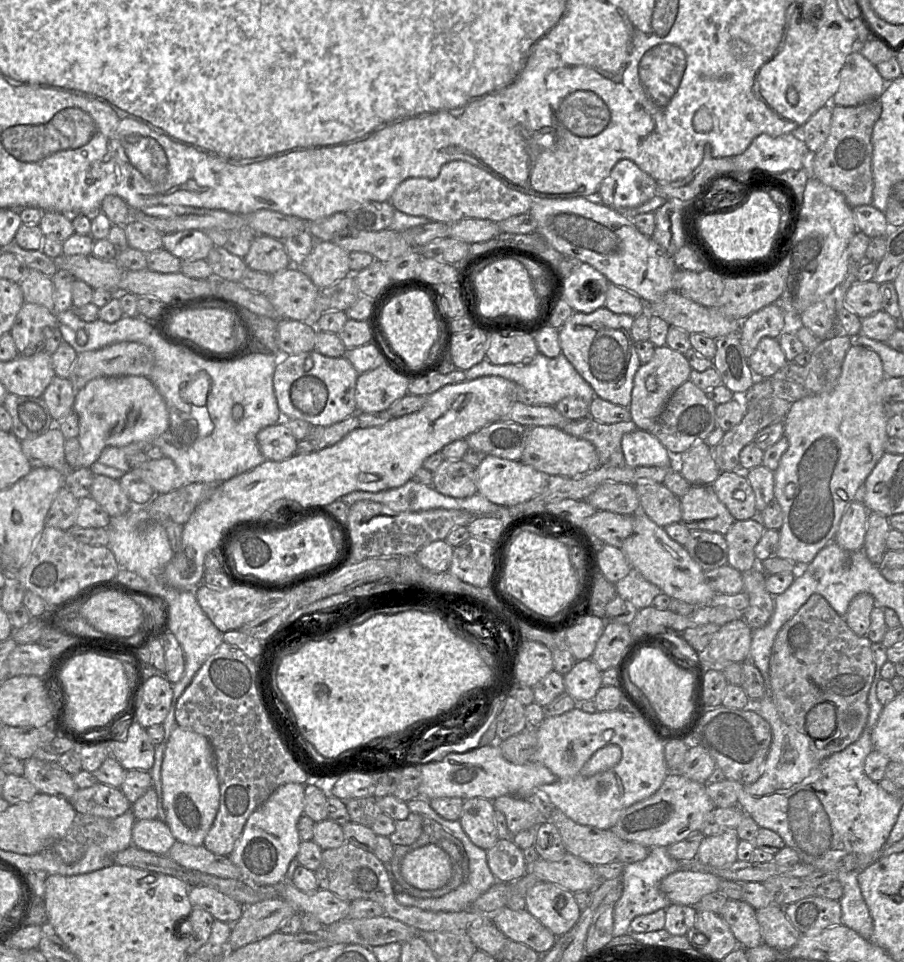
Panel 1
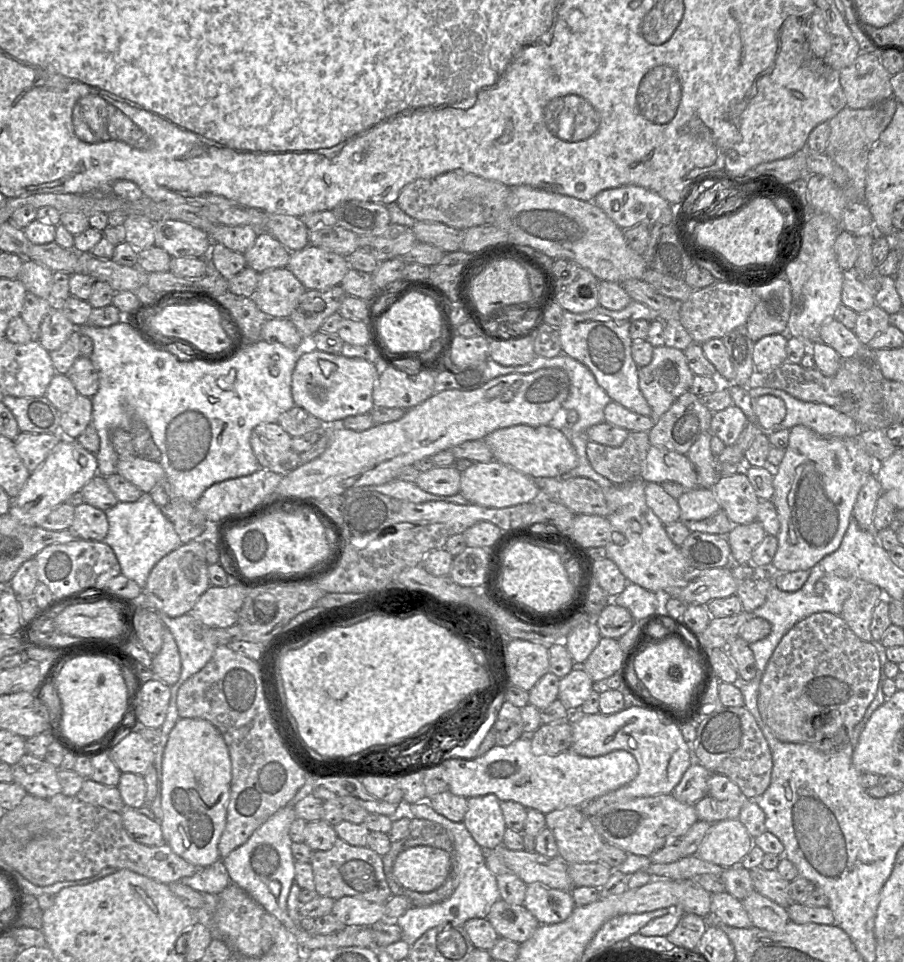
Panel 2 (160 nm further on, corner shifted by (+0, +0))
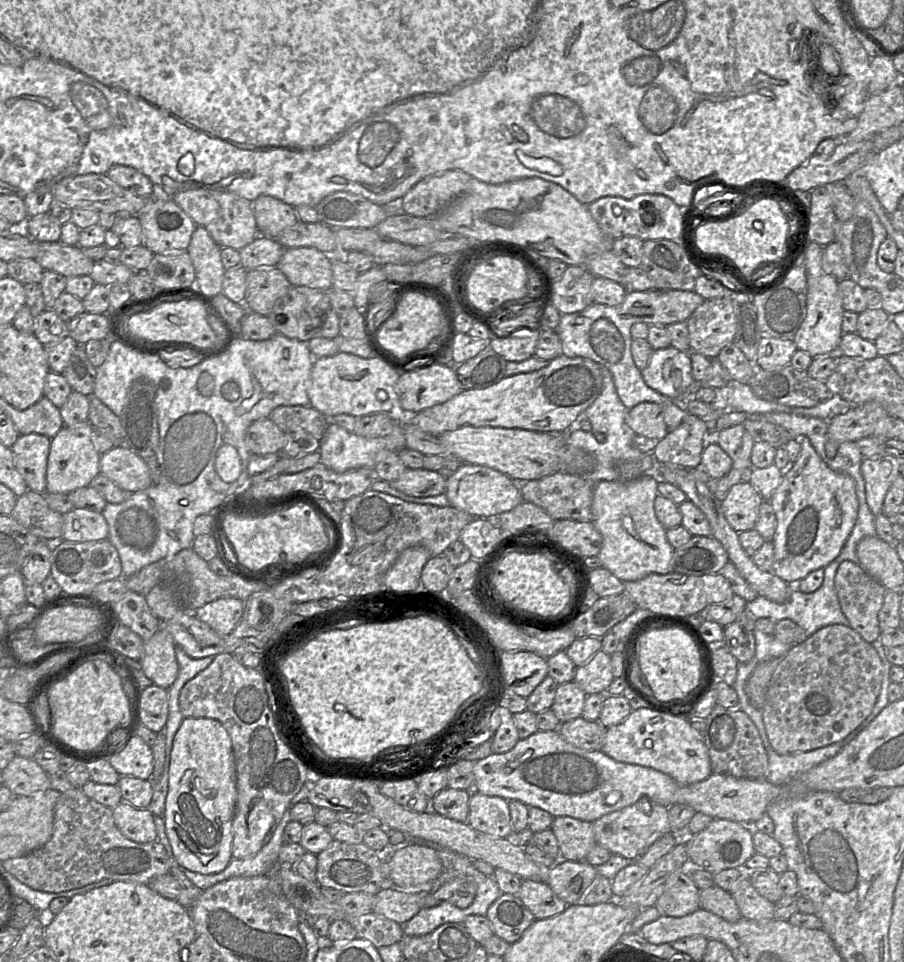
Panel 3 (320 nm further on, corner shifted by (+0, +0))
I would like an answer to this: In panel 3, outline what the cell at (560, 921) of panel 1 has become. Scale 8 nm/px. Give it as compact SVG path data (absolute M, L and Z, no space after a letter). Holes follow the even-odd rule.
M524 879L518 896L536 919L554 917L568 906L543 879Z

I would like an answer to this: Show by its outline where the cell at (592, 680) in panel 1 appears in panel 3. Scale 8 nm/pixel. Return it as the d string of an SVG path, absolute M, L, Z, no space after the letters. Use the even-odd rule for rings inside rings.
M574 681L559 684L550 709L560 723L575 719L582 714L586 695Z

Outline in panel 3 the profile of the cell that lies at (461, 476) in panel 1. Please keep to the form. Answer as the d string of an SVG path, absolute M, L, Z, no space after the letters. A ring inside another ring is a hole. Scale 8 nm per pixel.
M406 469L396 480L389 482L390 485L414 497L437 496L446 491L446 482L438 472L426 469Z

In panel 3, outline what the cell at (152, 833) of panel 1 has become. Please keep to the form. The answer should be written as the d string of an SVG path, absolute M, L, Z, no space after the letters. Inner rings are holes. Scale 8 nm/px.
M121 801L112 810L115 825L129 840L149 843L157 840L153 813L148 809L138 809Z

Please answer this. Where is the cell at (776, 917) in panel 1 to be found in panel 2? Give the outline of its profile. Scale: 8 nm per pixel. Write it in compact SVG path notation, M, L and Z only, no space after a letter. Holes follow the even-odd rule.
M753 891L742 904L750 916L752 926L776 932L783 930L790 922L787 908L773 902L769 898Z

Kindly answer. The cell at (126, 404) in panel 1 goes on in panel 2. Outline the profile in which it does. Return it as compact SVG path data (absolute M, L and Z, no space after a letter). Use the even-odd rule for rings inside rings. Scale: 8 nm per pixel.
M62 438L43 464L31 472L18 496L12 499L8 514L23 525L41 527L41 522L53 509L65 503L74 493L81 491L97 474L96 454L87 451L76 440Z

